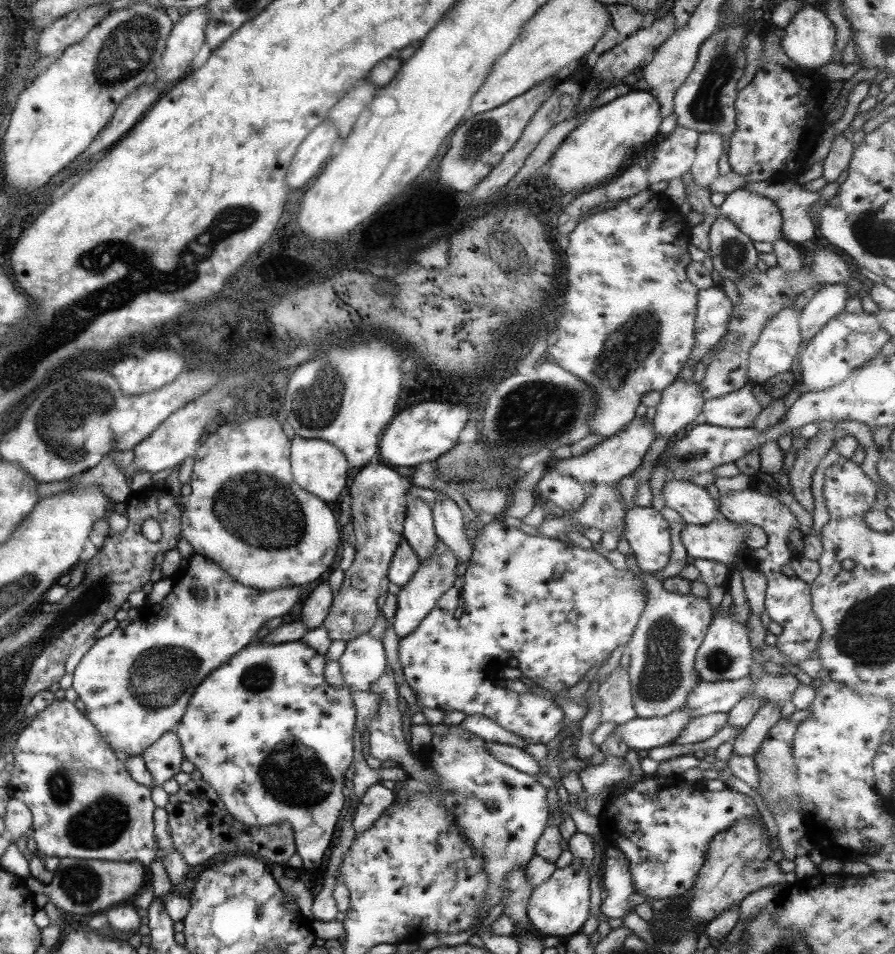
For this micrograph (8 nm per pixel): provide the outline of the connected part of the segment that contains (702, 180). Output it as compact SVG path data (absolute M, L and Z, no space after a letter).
M707 131L699 133L695 142L695 156L687 175L706 191L711 180L717 177L717 160L723 150L722 141L719 134Z

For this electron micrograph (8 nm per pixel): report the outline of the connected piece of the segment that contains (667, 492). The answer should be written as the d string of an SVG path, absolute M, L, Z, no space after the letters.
M665 482L660 494L665 507L676 510L686 524L701 526L719 517L713 498L709 497L705 488L691 482Z

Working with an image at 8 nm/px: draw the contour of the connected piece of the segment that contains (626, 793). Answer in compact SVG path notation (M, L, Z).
M652 773L644 775L633 787L629 785L623 792L611 794L598 821L603 839L625 856L634 892L652 899L674 899L685 895L693 887L699 868L705 863L707 847L715 835L735 827L735 823L743 819L759 818L753 799L745 794L730 788L709 791L702 782L695 787L695 784L684 782L679 776L670 778Z

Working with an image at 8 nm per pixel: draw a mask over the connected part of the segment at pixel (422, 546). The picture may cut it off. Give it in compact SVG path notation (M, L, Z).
M412 498L406 502L402 537L421 562L425 562L432 555L438 538L432 525L430 505L423 500Z

